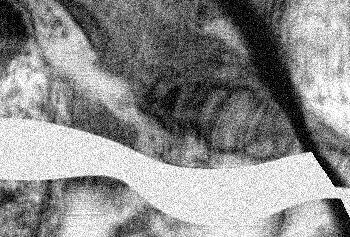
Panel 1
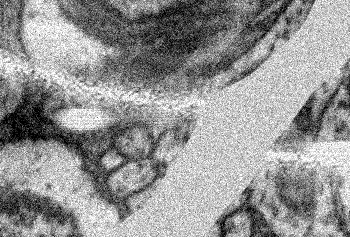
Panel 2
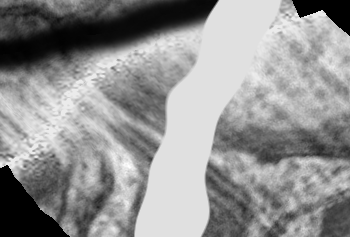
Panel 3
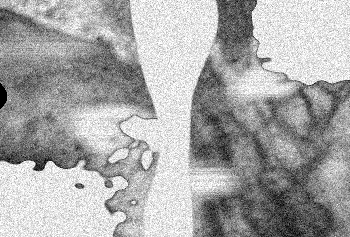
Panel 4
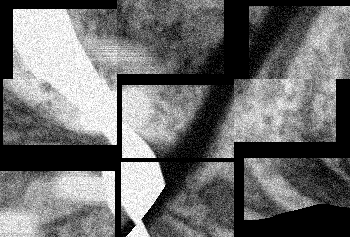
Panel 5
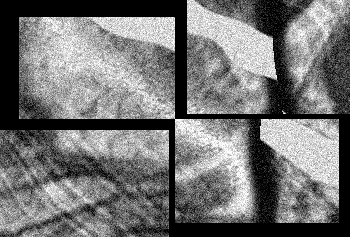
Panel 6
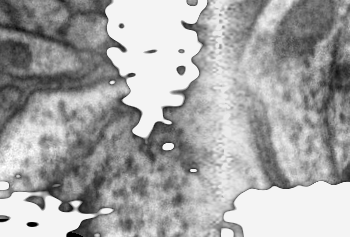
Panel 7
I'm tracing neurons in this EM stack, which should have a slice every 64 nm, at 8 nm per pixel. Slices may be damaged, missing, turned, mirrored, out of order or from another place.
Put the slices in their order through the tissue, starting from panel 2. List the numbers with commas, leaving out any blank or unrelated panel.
2, 1, 4, 3, 6, 5, 7

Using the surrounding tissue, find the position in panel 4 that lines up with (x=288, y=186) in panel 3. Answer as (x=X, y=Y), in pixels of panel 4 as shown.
(x=94, y=13)

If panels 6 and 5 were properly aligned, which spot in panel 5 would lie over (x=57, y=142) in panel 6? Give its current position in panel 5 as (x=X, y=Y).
(x=54, y=112)

